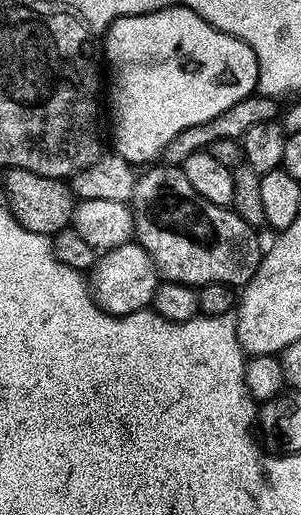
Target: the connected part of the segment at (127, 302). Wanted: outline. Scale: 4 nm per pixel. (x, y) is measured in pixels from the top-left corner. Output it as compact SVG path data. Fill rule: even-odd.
M131 241L119 242L103 250L88 271L88 282L92 299L101 312L128 316L145 310L147 304L155 300L160 276L152 256L141 245Z

